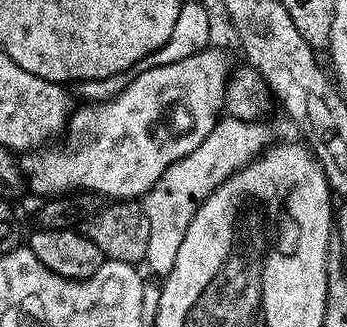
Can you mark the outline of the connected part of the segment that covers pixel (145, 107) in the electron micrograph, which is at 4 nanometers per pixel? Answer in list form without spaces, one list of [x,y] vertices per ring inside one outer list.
[[[208,46],[203,51],[193,54],[189,58],[181,58],[181,62],[169,62],[165,66],[153,66],[152,68],[144,67],[142,70],[139,70],[143,72],[136,71],[128,79],[127,85],[120,92],[116,93],[115,96],[111,97],[111,99],[101,100],[92,103],[90,106],[83,106],[87,108],[76,107],[72,111],[65,129],[65,137],[67,136],[65,144],[59,144],[56,148],[40,146],[30,152],[22,153],[18,165],[19,171],[23,174],[26,187],[28,189],[31,187],[37,195],[43,196],[39,198],[55,198],[60,194],[70,193],[72,190],[93,192],[100,198],[108,196],[106,199],[111,202],[116,200],[139,200],[146,196],[149,189],[157,182],[157,178],[161,178],[161,174],[165,174],[165,170],[169,170],[169,166],[173,166],[173,162],[185,158],[185,154],[193,154],[193,150],[197,150],[197,146],[201,146],[201,142],[205,142],[205,138],[209,138],[213,126],[219,123],[221,119],[221,113],[224,111],[223,94],[227,91],[229,68],[227,72],[226,54],[221,49],[215,47]]]

